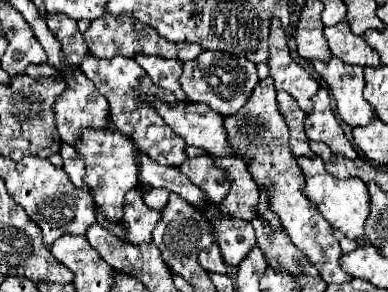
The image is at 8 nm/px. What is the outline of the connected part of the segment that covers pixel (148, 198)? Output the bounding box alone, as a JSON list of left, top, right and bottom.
[145,188,169,210]

